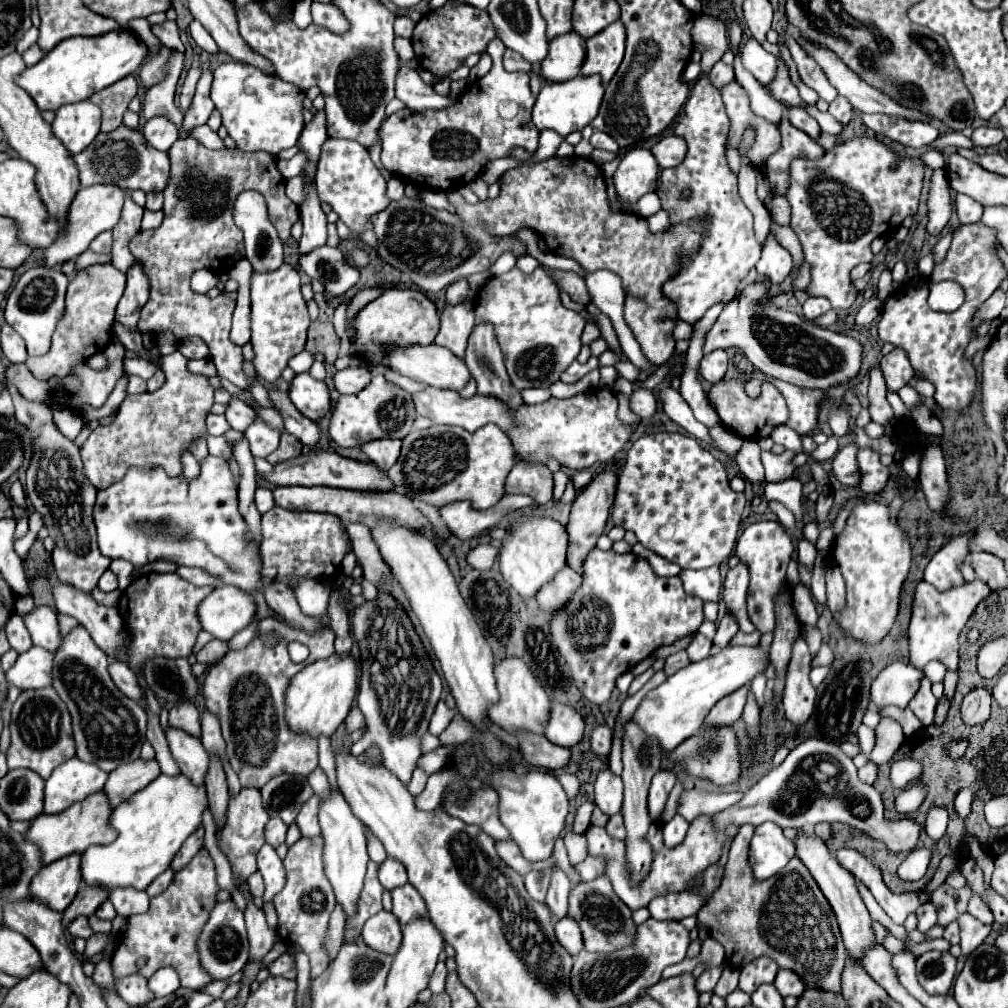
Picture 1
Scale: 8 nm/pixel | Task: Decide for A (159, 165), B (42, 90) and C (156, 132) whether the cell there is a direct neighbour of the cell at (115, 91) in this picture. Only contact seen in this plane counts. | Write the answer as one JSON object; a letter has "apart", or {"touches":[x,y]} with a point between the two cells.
{"A":{"touches":[112,130]},"B":{"touches":[112,84]},"C":"apart"}

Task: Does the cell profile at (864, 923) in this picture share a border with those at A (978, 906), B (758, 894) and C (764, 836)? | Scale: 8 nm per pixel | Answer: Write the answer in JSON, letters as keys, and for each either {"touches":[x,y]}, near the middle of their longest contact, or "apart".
{"A":"apart","B":{"touches":[828,901]},"C":{"touches":[795,847]}}

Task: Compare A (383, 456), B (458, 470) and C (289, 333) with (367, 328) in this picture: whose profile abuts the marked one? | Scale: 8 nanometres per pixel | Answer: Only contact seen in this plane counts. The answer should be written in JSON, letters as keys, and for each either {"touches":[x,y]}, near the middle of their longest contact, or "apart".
{"A":"apart","B":"apart","C":"apart"}

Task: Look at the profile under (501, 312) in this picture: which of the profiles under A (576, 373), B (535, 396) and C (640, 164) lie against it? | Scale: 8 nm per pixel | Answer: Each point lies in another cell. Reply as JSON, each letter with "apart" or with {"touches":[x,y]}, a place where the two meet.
{"A":{"touches":[565,369]},"B":{"touches":[533,387]},"C":"apart"}

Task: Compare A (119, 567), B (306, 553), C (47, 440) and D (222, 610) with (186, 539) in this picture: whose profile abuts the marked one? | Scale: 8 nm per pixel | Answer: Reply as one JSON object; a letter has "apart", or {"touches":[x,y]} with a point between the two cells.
{"A":{"touches":[126,560]},"B":{"touches":[260,563]},"C":{"touches":[96,530]},"D":{"touches":[238,587]}}

